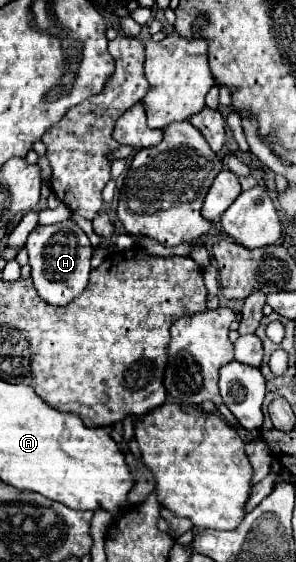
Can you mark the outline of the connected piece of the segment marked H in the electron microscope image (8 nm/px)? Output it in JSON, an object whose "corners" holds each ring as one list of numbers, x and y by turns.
{"corners":[[65,220,51,226,37,226,31,232,25,250,29,252,33,286,45,302,53,306,67,306,87,288,91,272,89,260,93,254,93,246,87,234,73,220]]}

